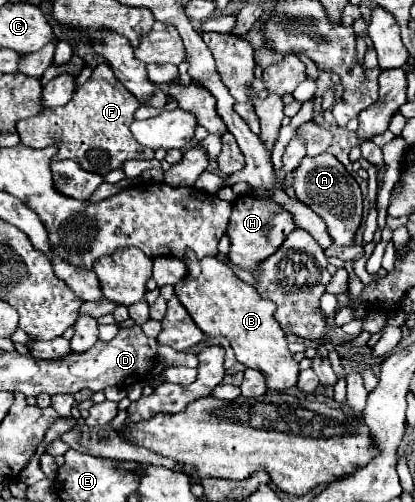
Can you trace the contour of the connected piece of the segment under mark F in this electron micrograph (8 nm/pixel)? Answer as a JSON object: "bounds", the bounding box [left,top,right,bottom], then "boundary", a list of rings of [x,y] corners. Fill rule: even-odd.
{"bounds":[17,63,155,175],"boundary":[[[107,63],[93,69],[93,75],[85,85],[79,85],[69,103],[63,107],[51,107],[41,111],[41,115],[23,119],[17,123],[21,143],[27,147],[57,147],[55,159],[73,159],[85,171],[107,175],[109,171],[121,167],[129,159],[153,159],[155,151],[137,143],[129,131],[135,111],[141,103],[125,91],[123,83],[113,75]]]}

